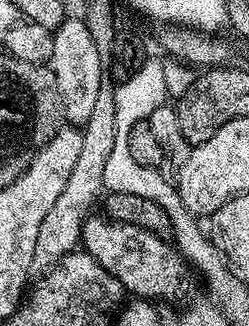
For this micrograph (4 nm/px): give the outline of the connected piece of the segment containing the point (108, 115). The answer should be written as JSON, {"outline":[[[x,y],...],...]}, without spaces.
{"outline":[[[105,80],[98,88],[98,100],[90,111],[90,120],[82,128],[82,149],[78,160],[70,171],[70,180],[66,180],[66,188],[58,195],[52,211],[42,220],[38,231],[38,244],[34,244],[33,271],[43,276],[52,267],[59,264],[67,254],[73,253],[81,245],[84,221],[93,213],[92,205],[105,193],[104,173],[106,160],[114,150],[116,125],[114,124],[114,86]]]}

